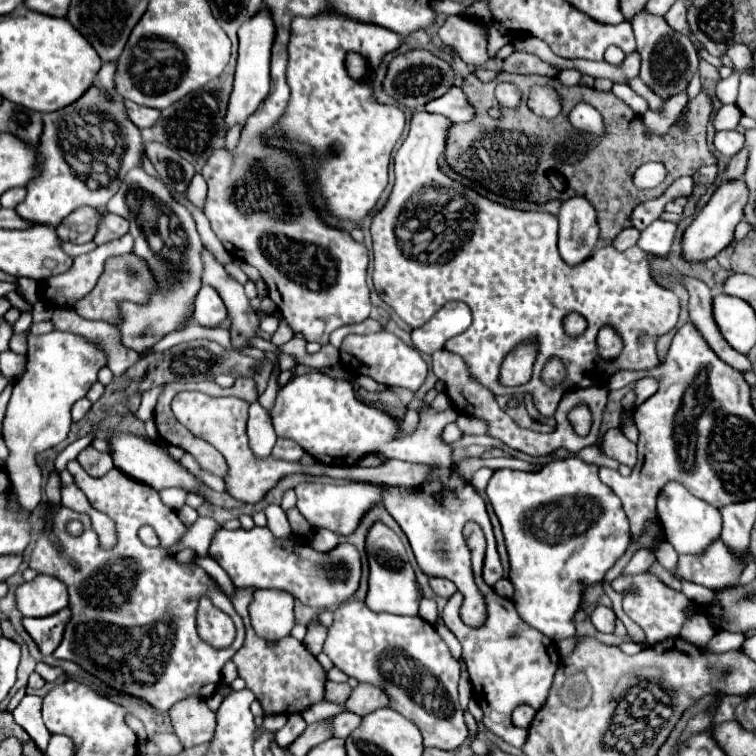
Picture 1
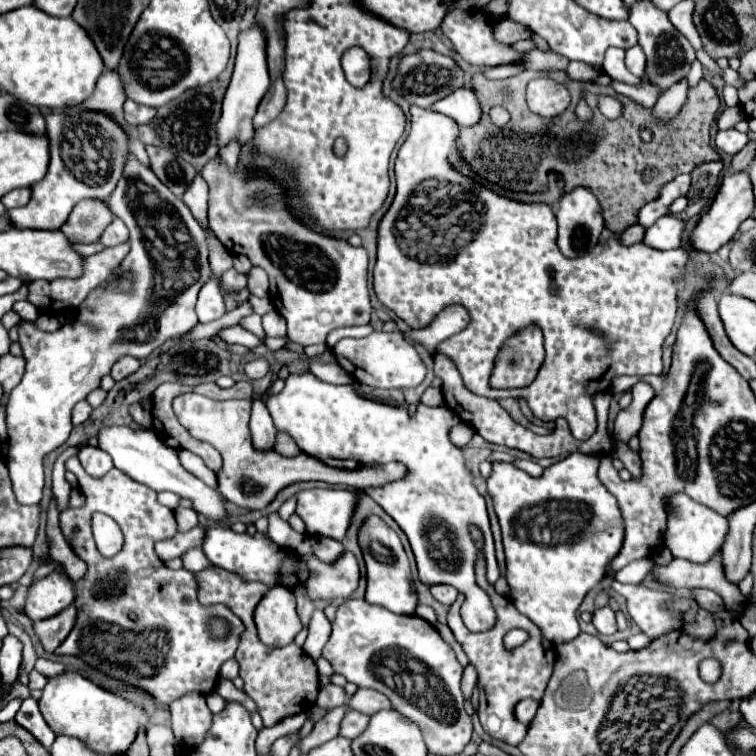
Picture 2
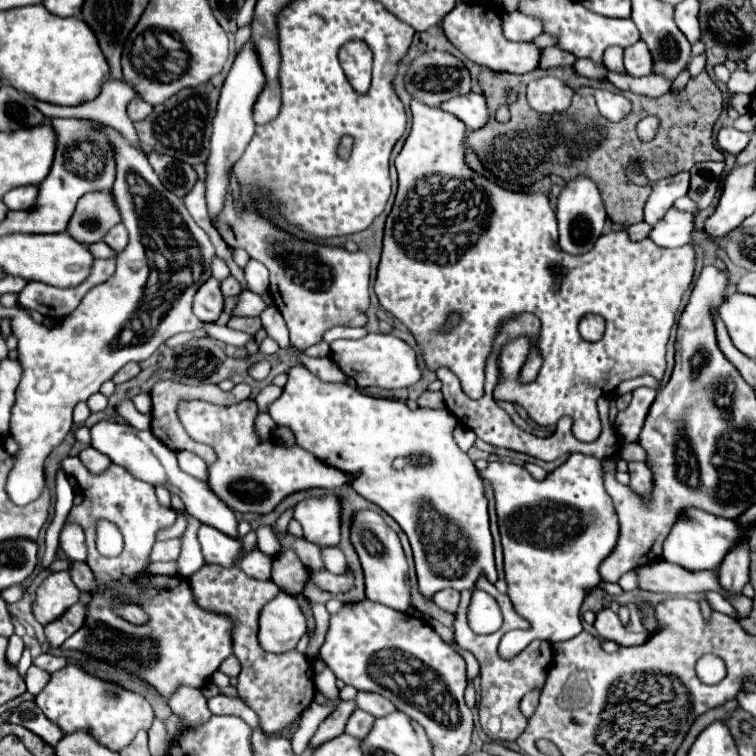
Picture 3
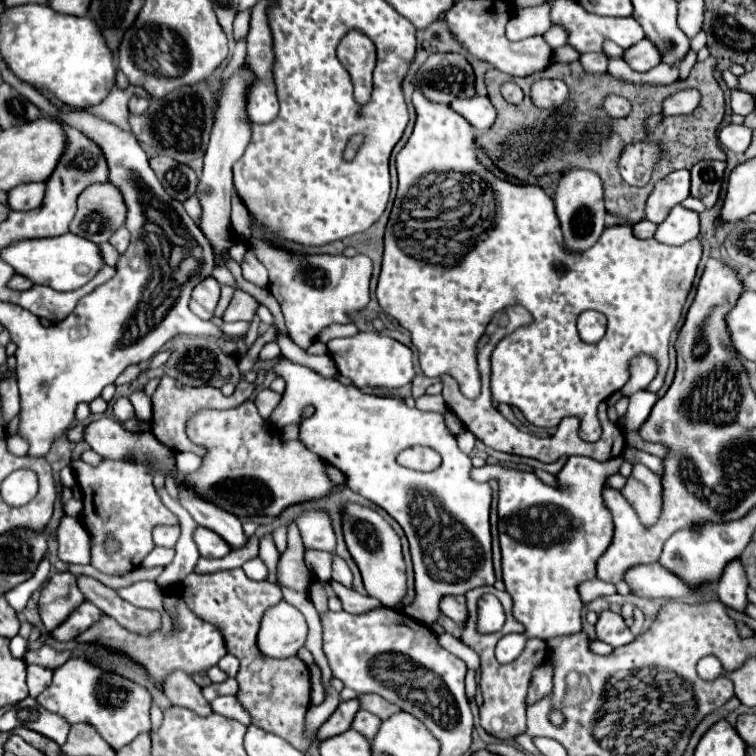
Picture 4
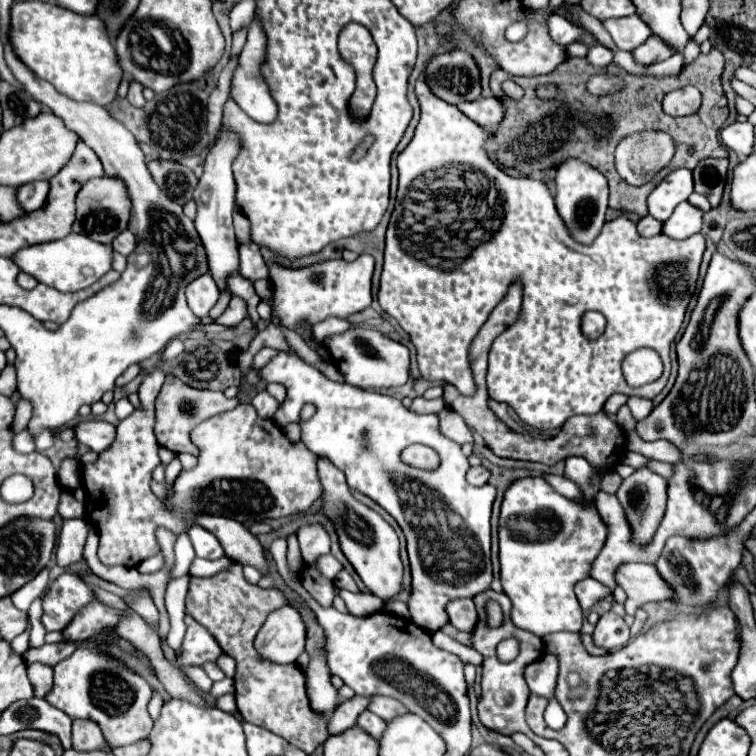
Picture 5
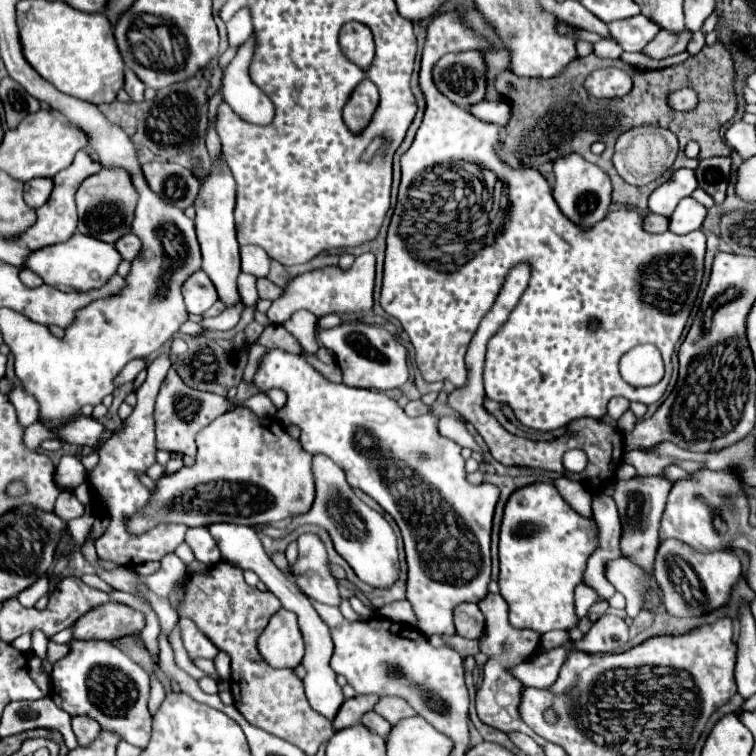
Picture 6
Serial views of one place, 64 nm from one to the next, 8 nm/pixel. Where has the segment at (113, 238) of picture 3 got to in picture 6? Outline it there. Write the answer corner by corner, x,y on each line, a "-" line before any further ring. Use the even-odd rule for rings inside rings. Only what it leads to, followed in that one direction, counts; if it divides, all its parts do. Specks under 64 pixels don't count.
132,232
130,234
124,234
116,244
116,250
120,252
120,256
128,262
132,262
136,258
136,254
140,252
140,238
136,238

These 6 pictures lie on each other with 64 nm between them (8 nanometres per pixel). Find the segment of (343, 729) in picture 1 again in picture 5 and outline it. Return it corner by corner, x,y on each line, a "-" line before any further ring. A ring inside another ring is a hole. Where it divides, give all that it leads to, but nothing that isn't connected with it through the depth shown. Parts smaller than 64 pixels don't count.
364,710
364,714
360,714
358,716
358,722
356,722
364,732
368,732
372,738
380,738
380,734
384,732
384,726
386,726
386,722
380,718
380,716
376,716
376,714
372,714
372,712
368,712
368,710

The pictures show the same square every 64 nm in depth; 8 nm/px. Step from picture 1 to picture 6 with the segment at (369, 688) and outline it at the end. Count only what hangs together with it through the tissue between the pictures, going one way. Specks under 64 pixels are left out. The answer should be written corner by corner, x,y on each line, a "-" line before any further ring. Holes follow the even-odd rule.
380,698
378,704
374,706
374,712
380,714
382,718
386,718
390,724
402,720
402,718
408,718
408,716
414,716
416,712
408,706
408,702
404,702
402,698

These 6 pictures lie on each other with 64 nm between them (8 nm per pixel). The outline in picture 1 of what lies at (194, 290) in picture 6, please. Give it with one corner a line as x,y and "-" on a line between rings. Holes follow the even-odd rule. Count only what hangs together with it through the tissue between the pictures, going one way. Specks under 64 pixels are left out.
210,286
200,288
194,306
194,320
202,326
216,328
227,317
227,309
222,298
216,294
216,290
210,290

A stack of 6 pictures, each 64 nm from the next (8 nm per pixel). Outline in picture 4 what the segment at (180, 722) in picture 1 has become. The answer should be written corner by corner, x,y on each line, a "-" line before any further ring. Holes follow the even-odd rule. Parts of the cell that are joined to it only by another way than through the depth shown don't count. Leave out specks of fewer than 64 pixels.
172,674
172,678
168,678
168,686
164,686
164,694
172,702
172,706
188,708
198,716
212,714
210,704
202,696
200,686
186,674

